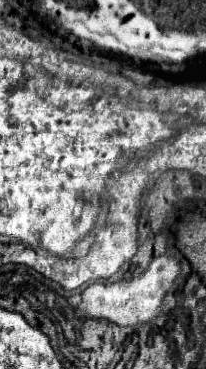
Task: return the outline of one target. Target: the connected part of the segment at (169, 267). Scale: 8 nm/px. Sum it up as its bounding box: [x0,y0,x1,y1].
[76,256,180,326]

